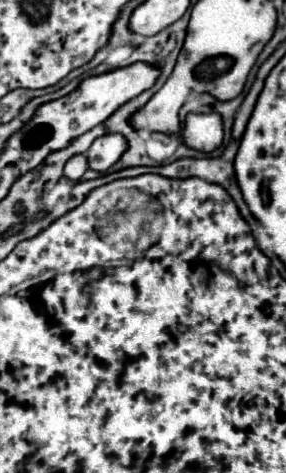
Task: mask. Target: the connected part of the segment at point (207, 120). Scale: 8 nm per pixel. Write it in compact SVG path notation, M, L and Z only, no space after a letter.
M191 112L185 118L185 128L181 136L185 146L209 154L223 144L223 118L217 112Z

